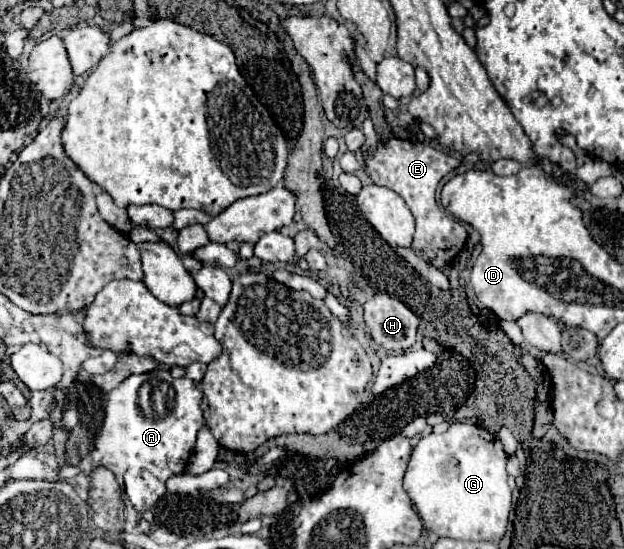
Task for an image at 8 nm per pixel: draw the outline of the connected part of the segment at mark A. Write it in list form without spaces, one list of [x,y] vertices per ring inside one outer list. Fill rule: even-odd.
[[[157,368],[149,374],[129,376],[125,378],[115,390],[109,392],[107,406],[105,406],[105,420],[95,438],[95,450],[91,452],[93,460],[99,462],[103,468],[111,470],[119,484],[125,482],[125,494],[129,496],[133,508],[141,514],[155,506],[159,496],[165,494],[165,480],[173,474],[181,474],[187,468],[187,460],[193,454],[195,438],[199,428],[203,426],[203,412],[201,412],[201,398],[203,392],[197,384],[189,378],[171,378],[169,370]]]

